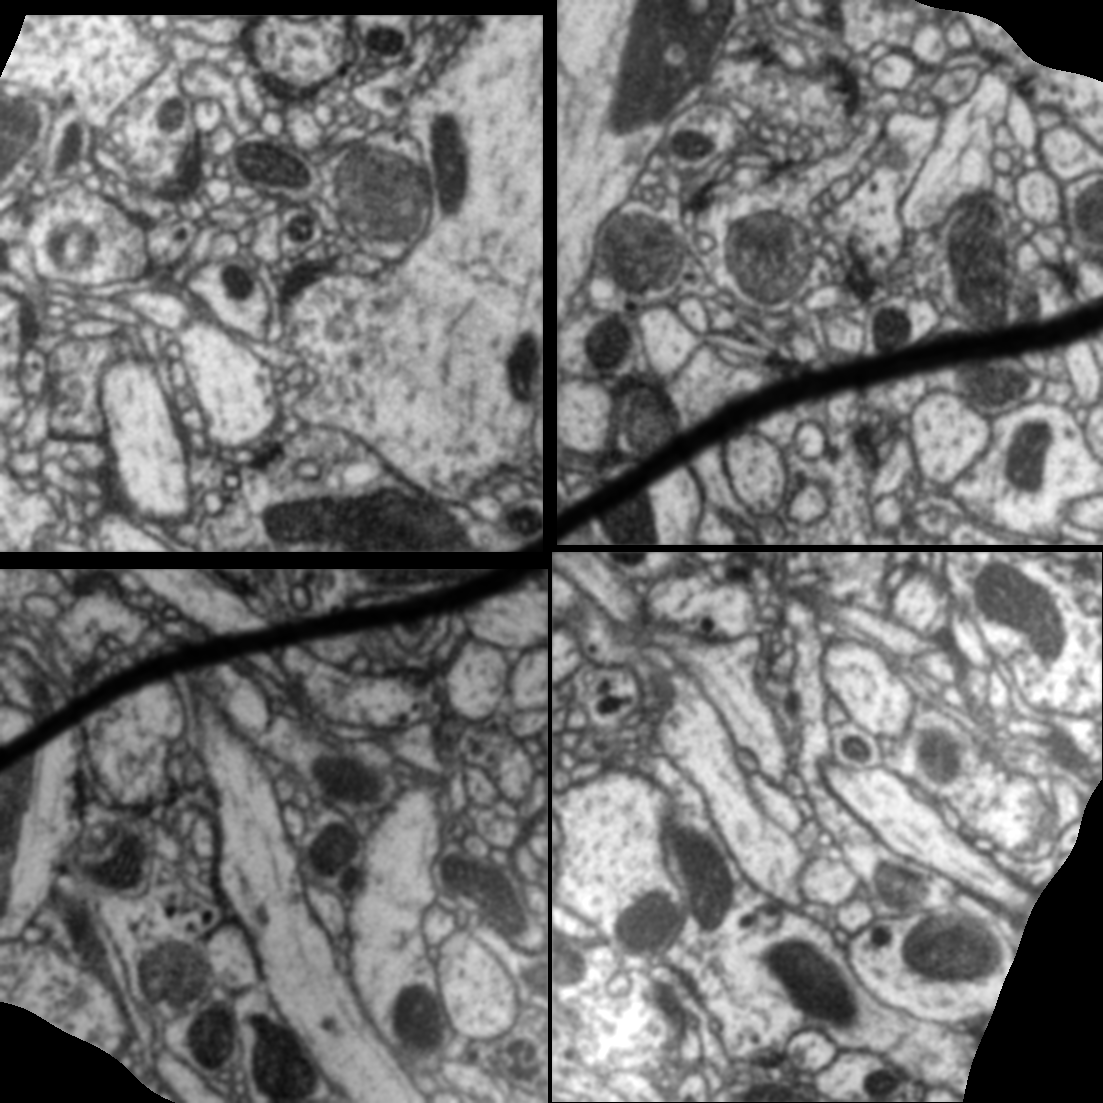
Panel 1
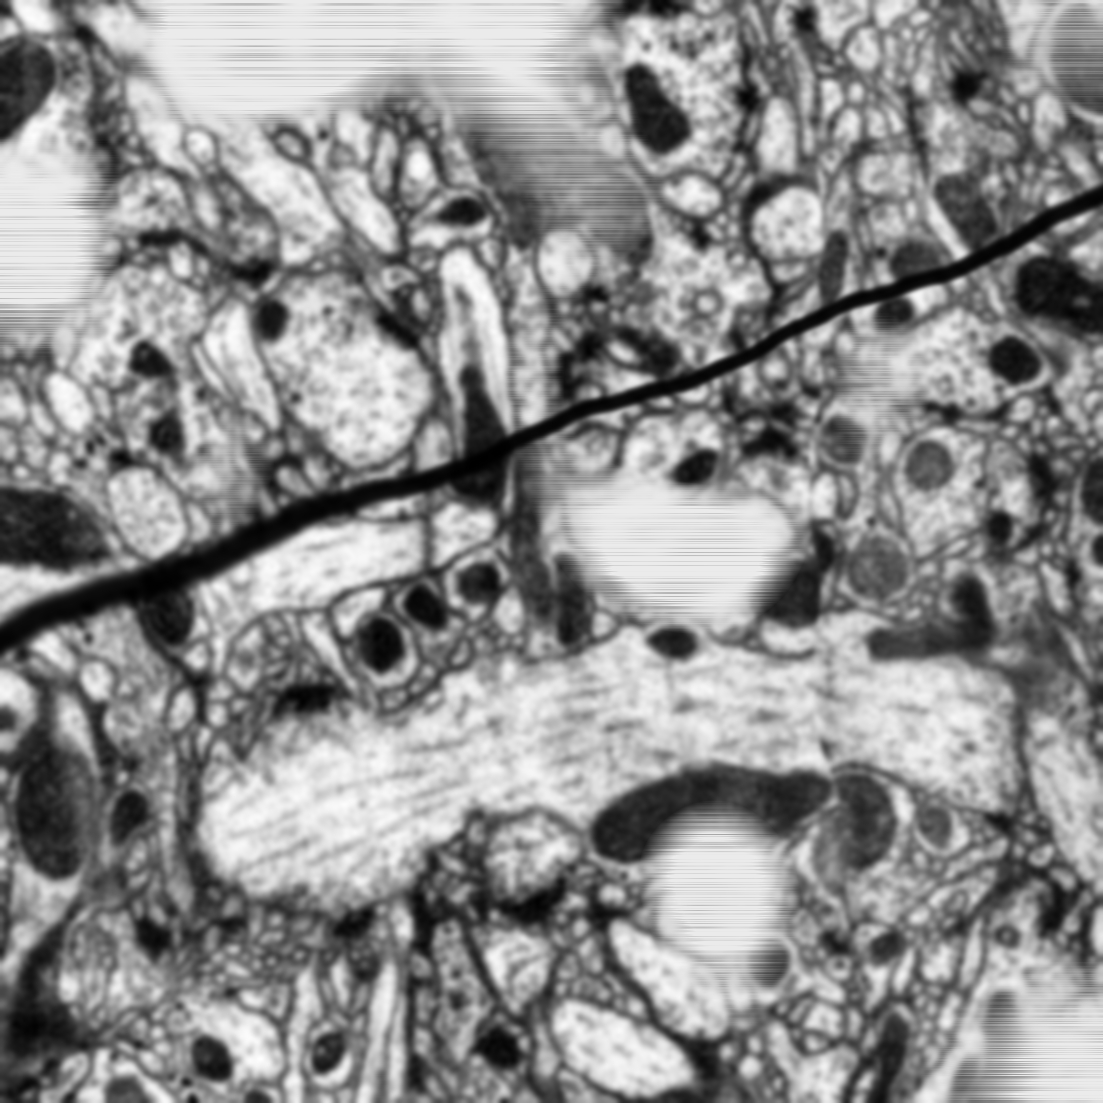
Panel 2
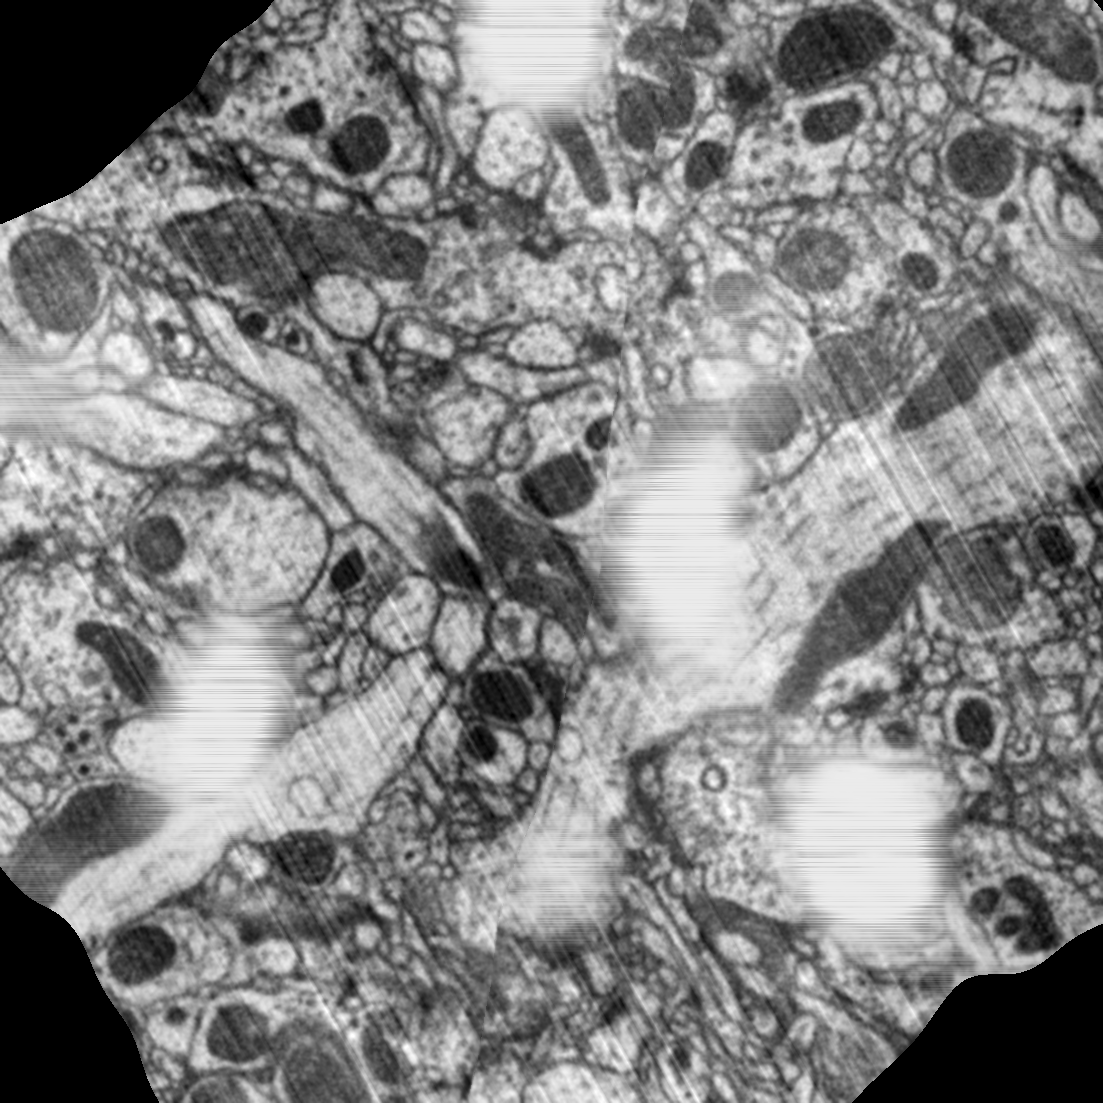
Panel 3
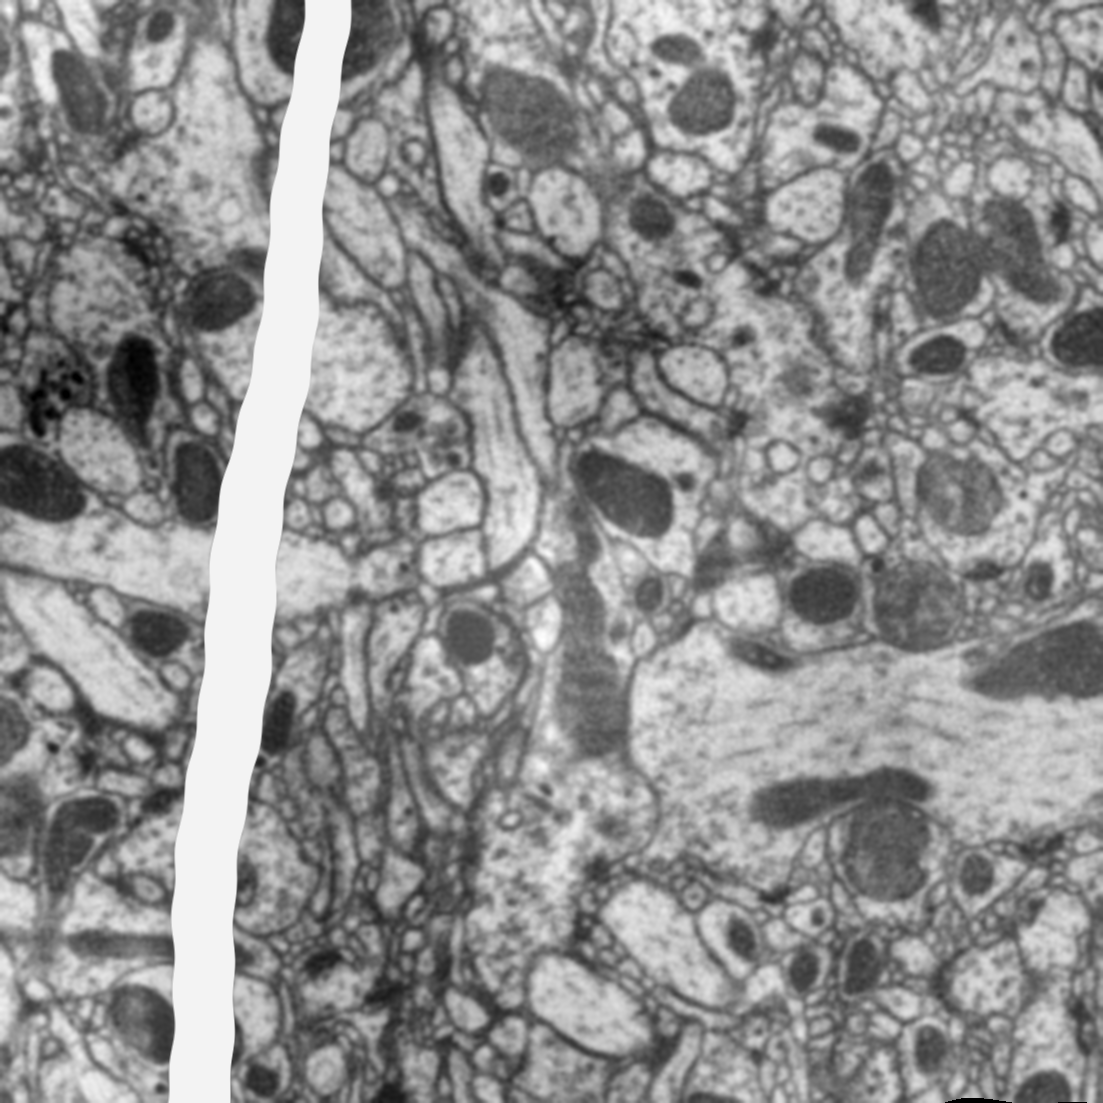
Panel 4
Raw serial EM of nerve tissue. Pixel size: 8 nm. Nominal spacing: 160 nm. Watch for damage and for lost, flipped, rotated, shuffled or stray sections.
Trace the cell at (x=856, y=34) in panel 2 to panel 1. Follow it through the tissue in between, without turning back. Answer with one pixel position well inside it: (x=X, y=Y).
(x=1083, y=372)

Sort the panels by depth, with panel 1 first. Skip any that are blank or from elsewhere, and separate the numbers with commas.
1, 4, 3, 2

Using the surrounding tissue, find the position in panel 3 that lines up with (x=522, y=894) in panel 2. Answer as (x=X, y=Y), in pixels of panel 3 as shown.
(x=737, y=816)

